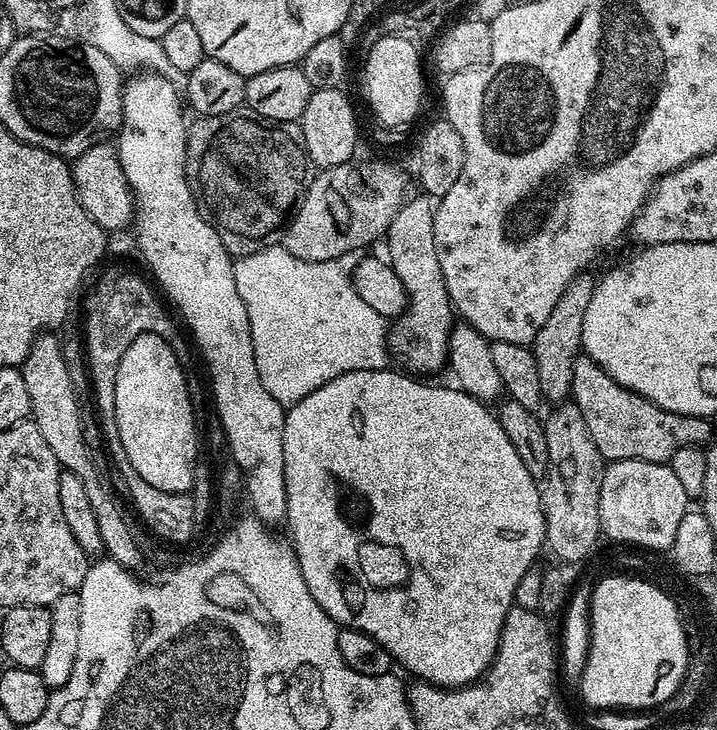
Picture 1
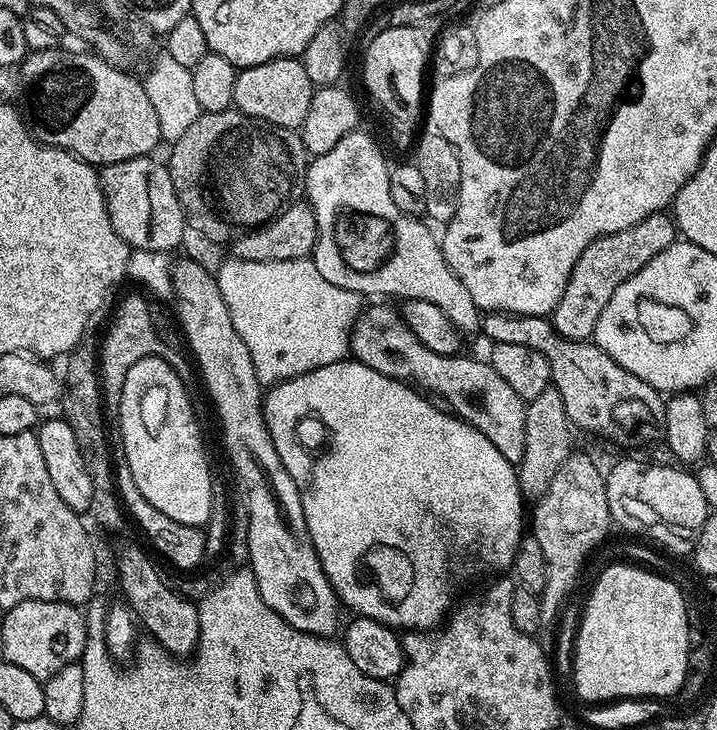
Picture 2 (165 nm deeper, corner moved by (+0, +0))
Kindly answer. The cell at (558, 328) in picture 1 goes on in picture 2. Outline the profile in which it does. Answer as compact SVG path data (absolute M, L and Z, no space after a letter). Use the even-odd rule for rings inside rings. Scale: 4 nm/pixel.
M548 387L538 394L538 398L527 401L526 410L526 450L518 465L520 491L528 498L539 498L550 486L558 466L572 455L572 432L574 425L566 414L566 405L562 403L562 394L554 387Z

